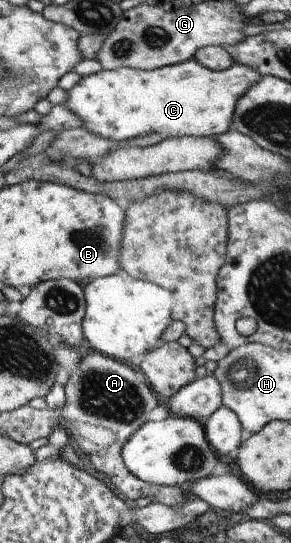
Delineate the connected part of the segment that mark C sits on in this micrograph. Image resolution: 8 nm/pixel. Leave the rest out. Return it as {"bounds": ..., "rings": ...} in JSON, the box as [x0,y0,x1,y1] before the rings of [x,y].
{"bounds":[62,59,262,144],"rings":[[[196,59],[154,70],[102,70],[94,75],[81,77],[80,81],[67,91],[67,100],[62,105],[79,117],[82,122],[80,128],[84,131],[90,131],[92,135],[104,137],[115,144],[138,139],[148,133],[158,133],[163,139],[183,136],[213,137],[230,130],[238,99],[262,77],[258,71],[242,63],[233,64],[224,71],[210,71]]]}

